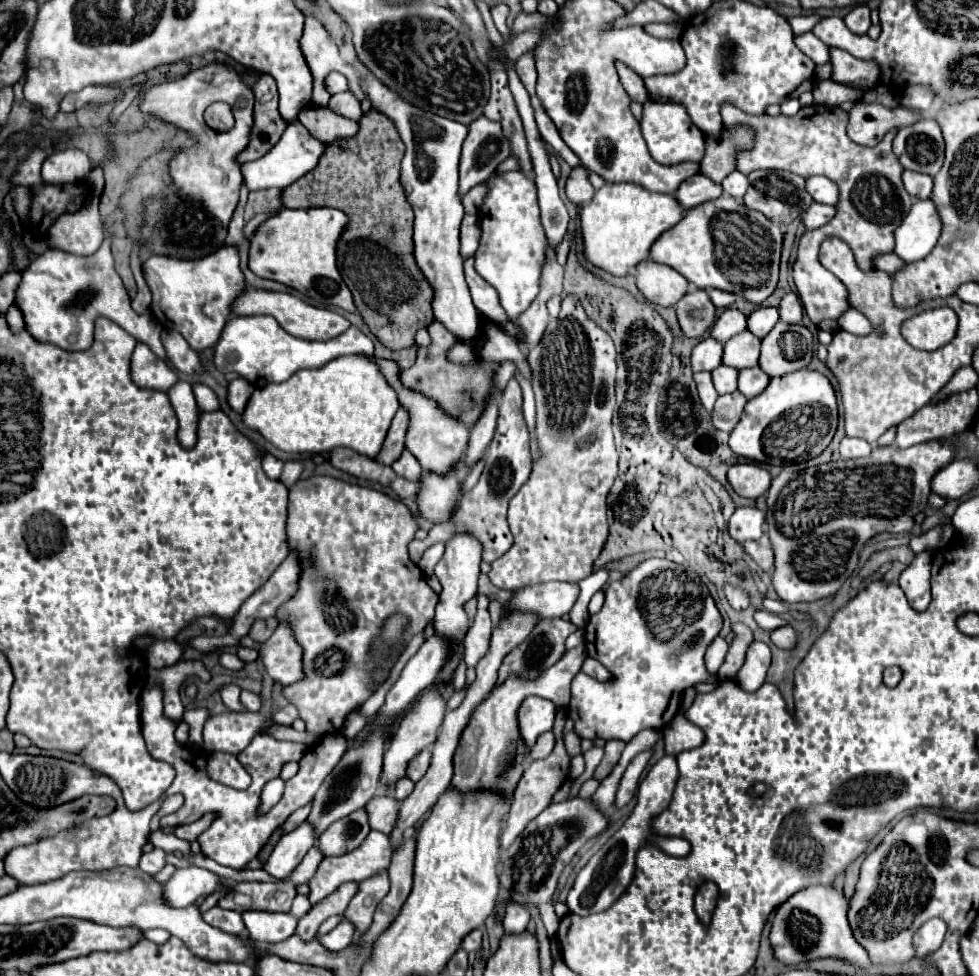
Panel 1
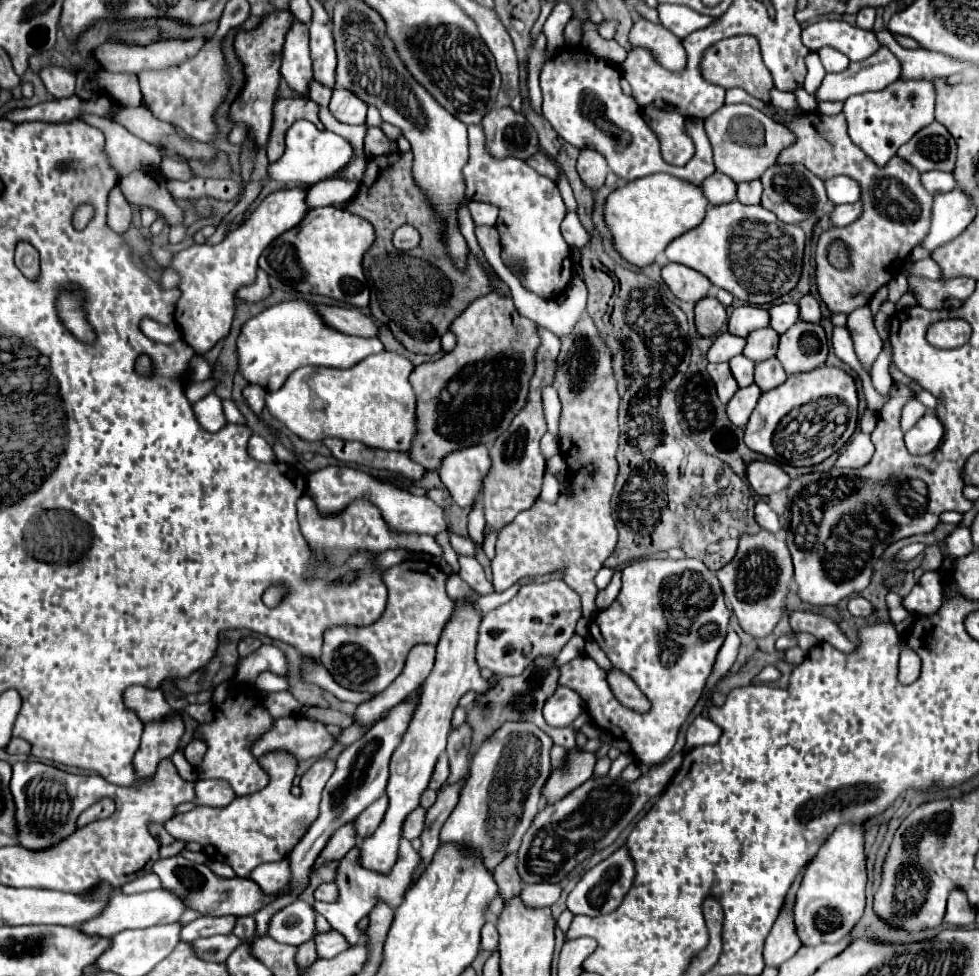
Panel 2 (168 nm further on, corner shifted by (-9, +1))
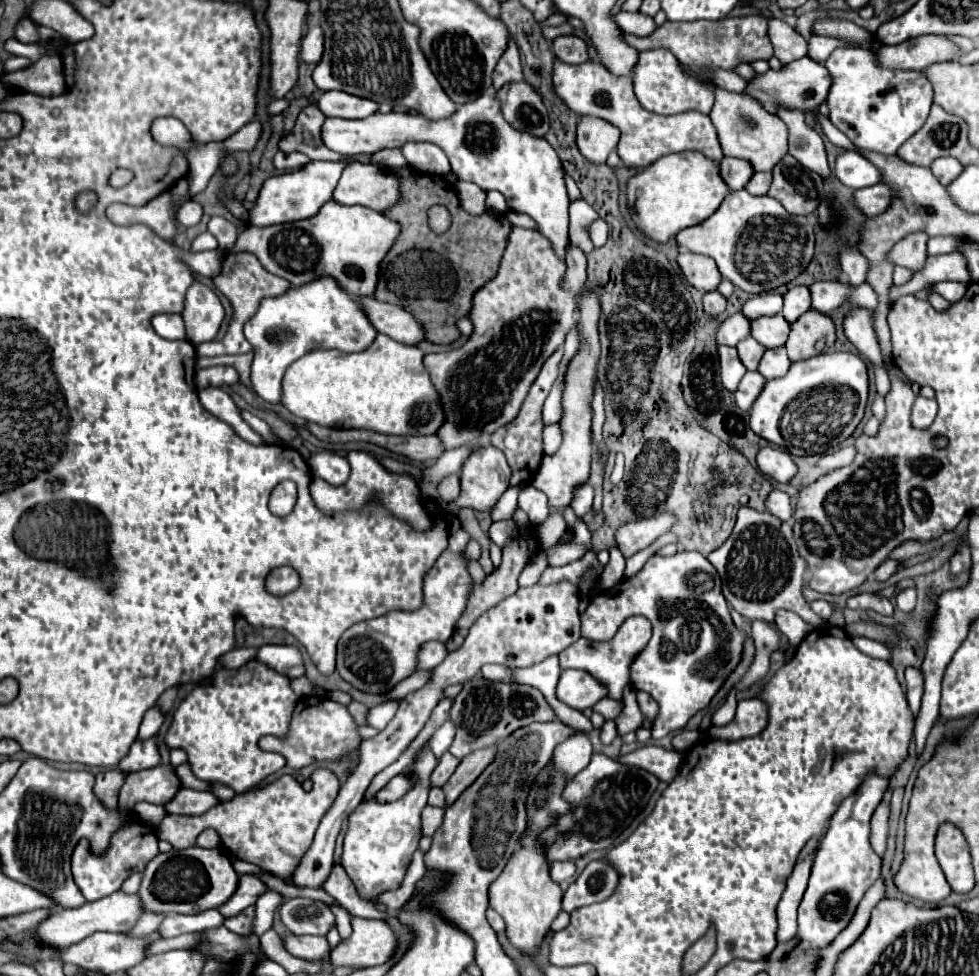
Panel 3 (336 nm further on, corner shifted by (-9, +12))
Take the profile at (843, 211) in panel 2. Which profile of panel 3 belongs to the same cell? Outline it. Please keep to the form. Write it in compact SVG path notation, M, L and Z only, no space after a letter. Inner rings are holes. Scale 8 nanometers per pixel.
M877 184L853 192L853 206L861 210L865 216L879 214L889 206L889 200L891 200L891 190L887 184Z

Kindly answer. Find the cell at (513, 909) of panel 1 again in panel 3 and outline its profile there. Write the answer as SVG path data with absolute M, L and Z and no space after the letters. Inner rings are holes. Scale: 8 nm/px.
M555 862L549 868L549 876L557 884L563 882L563 880L567 880L567 878L571 878L573 874L575 874L575 866L571 862Z

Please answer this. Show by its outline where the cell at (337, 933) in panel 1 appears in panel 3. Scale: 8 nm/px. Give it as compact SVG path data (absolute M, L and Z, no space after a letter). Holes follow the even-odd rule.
M287 936L283 938L287 952L305 960L323 960L329 954L329 942L321 936Z

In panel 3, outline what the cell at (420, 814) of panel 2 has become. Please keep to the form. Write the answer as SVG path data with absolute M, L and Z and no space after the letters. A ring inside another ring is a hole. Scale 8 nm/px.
M425 806L423 814L421 814L421 830L425 836L433 836L433 832L441 826L443 822L443 808L433 808L433 806Z

